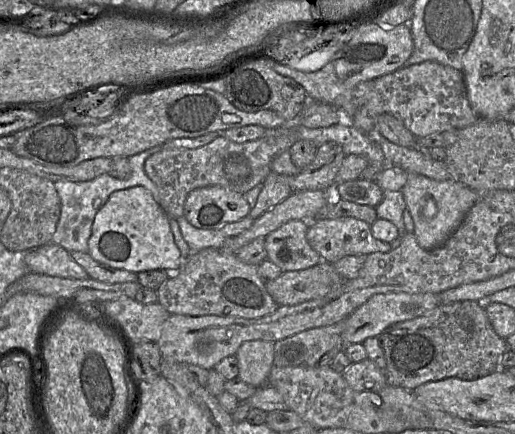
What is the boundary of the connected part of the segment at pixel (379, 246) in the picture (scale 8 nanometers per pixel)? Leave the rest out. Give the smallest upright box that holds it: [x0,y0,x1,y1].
[306,216,400,263]

